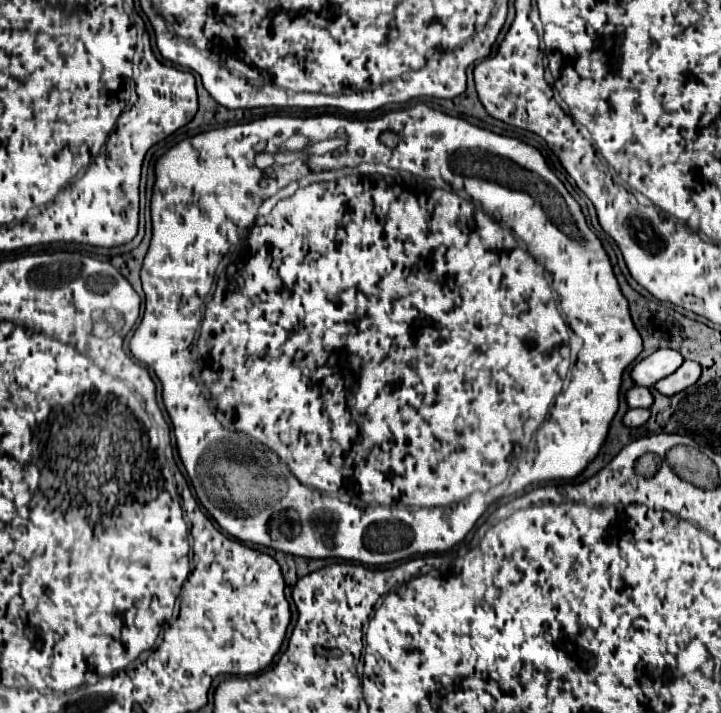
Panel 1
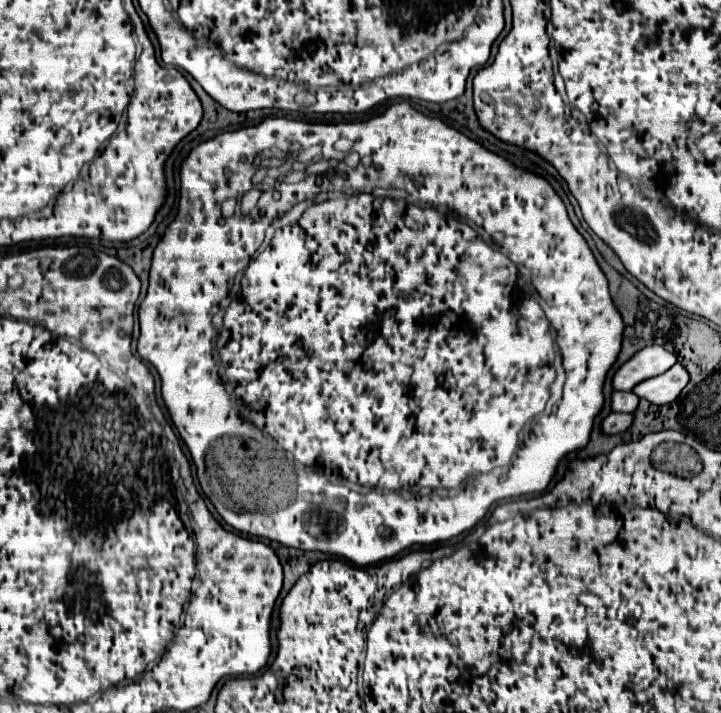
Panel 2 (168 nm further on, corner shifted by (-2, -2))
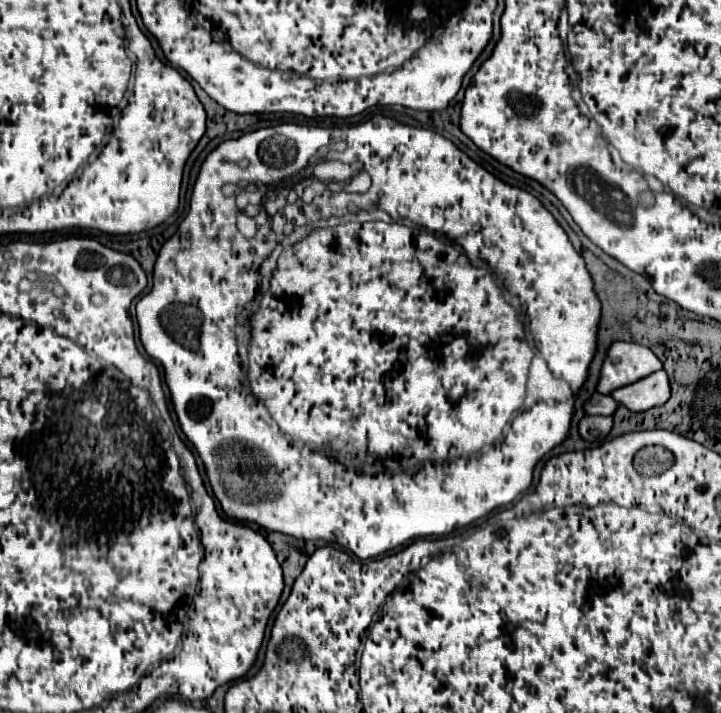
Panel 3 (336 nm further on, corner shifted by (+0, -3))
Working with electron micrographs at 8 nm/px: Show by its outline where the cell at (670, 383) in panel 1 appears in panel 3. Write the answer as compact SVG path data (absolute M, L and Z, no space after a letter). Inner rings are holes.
M660 369L636 383L614 389L610 397L630 411L646 411L662 405L670 397L670 379Z

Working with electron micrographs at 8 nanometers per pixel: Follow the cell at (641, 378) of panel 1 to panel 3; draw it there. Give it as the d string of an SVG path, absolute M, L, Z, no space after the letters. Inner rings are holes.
M614 341L608 347L606 359L602 363L596 391L610 393L618 387L624 387L642 377L648 377L650 373L656 373L658 369L662 369L662 363L648 347L642 347L638 343Z

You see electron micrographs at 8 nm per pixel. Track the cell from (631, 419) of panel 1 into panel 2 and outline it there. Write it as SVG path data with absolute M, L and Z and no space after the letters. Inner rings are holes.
M612 412L608 418L602 420L602 430L604 430L606 434L620 434L620 432L628 430L630 424L632 424L632 414Z

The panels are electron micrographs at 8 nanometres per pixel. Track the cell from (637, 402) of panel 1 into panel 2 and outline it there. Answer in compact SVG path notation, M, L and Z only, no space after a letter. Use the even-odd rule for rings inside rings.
M614 392L612 394L612 410L614 412L636 412L640 398L632 392Z

